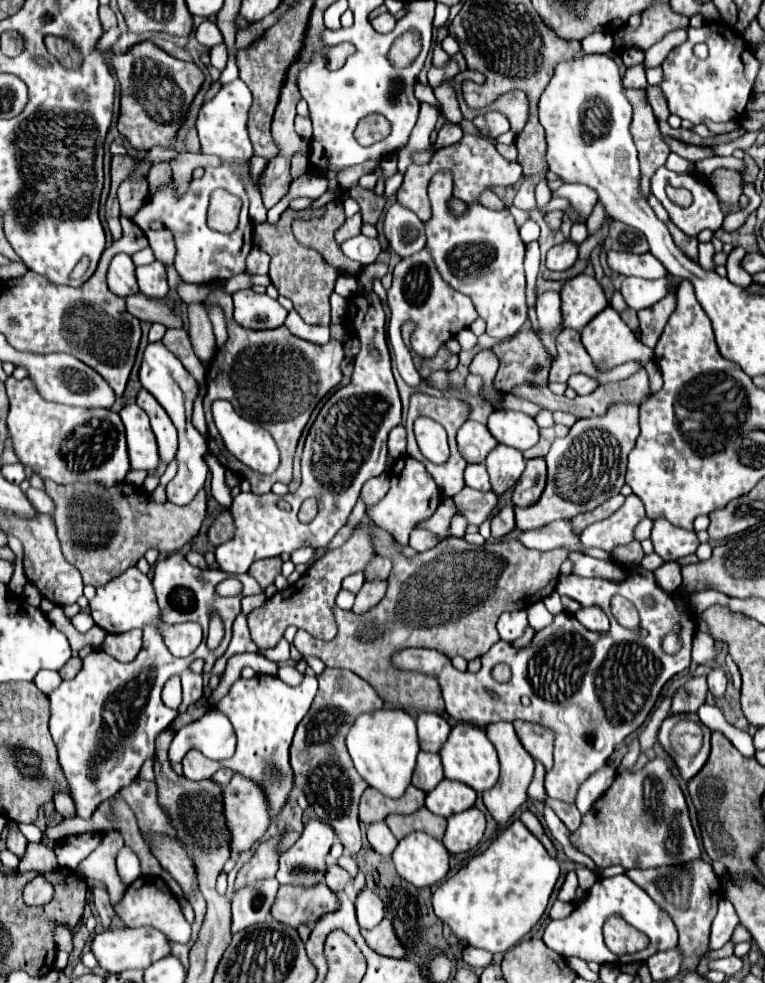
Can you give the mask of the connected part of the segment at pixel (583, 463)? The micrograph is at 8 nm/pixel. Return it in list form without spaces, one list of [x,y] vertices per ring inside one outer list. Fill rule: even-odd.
[[[628,402],[610,404],[604,416],[590,416],[586,420],[578,420],[570,428],[566,438],[558,438],[552,444],[550,452],[544,458],[548,466],[548,480],[540,500],[526,508],[514,508],[516,528],[532,530],[546,526],[554,520],[572,520],[576,514],[594,510],[608,498],[620,494],[620,488],[624,486],[626,460],[636,444],[638,432],[638,404]]]

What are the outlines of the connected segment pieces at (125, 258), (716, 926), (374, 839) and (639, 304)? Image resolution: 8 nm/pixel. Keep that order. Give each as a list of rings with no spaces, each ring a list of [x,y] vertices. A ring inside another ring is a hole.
[[[118,254],[116,258],[112,258],[112,264],[108,268],[108,286],[114,294],[122,298],[138,292],[134,262],[128,254]]]
[[[718,902],[718,912],[722,912],[722,918],[716,916],[712,922],[712,938],[710,938],[712,950],[722,948],[732,938],[732,932],[738,926],[738,914],[732,908],[732,902]]]
[[[376,822],[376,824],[368,826],[368,842],[382,856],[392,856],[392,852],[398,846],[398,840],[394,838],[394,834],[386,826],[386,822]]]
[[[624,278],[620,292],[630,308],[634,310],[650,308],[668,294],[668,278],[658,278],[658,280]]]

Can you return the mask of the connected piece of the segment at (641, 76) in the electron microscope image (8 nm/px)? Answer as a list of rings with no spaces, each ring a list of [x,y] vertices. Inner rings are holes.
[[[634,64],[626,70],[624,74],[624,86],[626,88],[646,88],[646,72],[644,72],[644,64]]]

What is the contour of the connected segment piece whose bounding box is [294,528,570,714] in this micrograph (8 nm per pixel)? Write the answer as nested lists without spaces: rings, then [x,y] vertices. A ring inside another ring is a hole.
[[[376,528],[376,546],[380,548],[380,556],[390,556],[394,560],[394,568],[388,576],[386,596],[364,614],[354,614],[352,610],[334,608],[338,622],[338,634],[334,640],[322,642],[304,630],[298,630],[294,646],[304,656],[304,660],[310,656],[318,656],[328,668],[352,670],[354,674],[364,678],[386,704],[392,704],[394,708],[404,708],[410,714],[420,714],[420,712],[442,714],[444,700],[436,684],[410,684],[410,672],[394,670],[390,664],[392,652],[408,646],[414,648],[418,646],[418,648],[436,648],[450,658],[458,654],[464,656],[466,660],[486,654],[492,648],[492,644],[500,640],[496,638],[496,628],[494,628],[498,616],[506,610],[526,610],[530,608],[530,604],[536,604],[542,598],[550,596],[558,582],[560,564],[570,556],[568,548],[538,552],[522,546],[518,540],[500,540],[500,542],[486,540],[482,546],[474,546],[468,544],[464,538],[448,538],[438,546],[434,546],[432,550],[420,552],[414,558],[406,558],[404,554],[400,554],[390,546],[390,536],[380,528]]]

